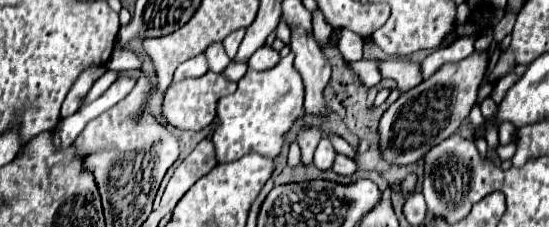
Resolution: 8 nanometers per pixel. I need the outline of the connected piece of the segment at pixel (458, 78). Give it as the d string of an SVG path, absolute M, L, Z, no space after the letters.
M474 52L456 64L442 66L436 74L432 74L432 78L404 92L382 114L382 120L378 124L378 140L380 140L378 148L382 160L396 166L416 164L432 146L452 136L470 114L470 106L476 100L476 90L482 84L486 66L488 56Z

